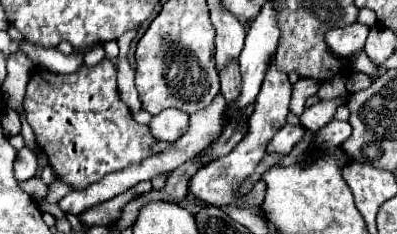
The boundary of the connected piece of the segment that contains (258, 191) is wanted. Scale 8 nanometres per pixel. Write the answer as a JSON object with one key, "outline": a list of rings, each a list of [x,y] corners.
{"outline":[[[259,180],[255,185],[252,191],[245,197],[245,199],[241,199],[239,201],[238,208],[249,208],[260,206],[263,202],[265,196],[266,185],[263,181]]]}

